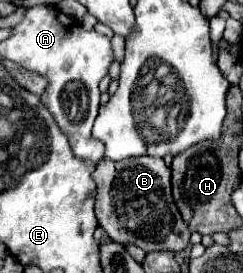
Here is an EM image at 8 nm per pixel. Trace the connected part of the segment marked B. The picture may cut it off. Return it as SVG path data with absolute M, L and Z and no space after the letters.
M140 156L140 158L122 160L118 164L112 164L112 160L102 160L102 162L98 162L92 178L98 184L98 192L96 192L96 218L98 218L100 226L104 228L104 232L114 242L118 242L118 244L134 244L134 246L140 246L146 252L170 250L174 254L184 250L190 244L192 230L182 220L182 216L180 216L180 212L178 212L178 208L174 204L172 184L170 184L172 172L164 164L162 158Z

